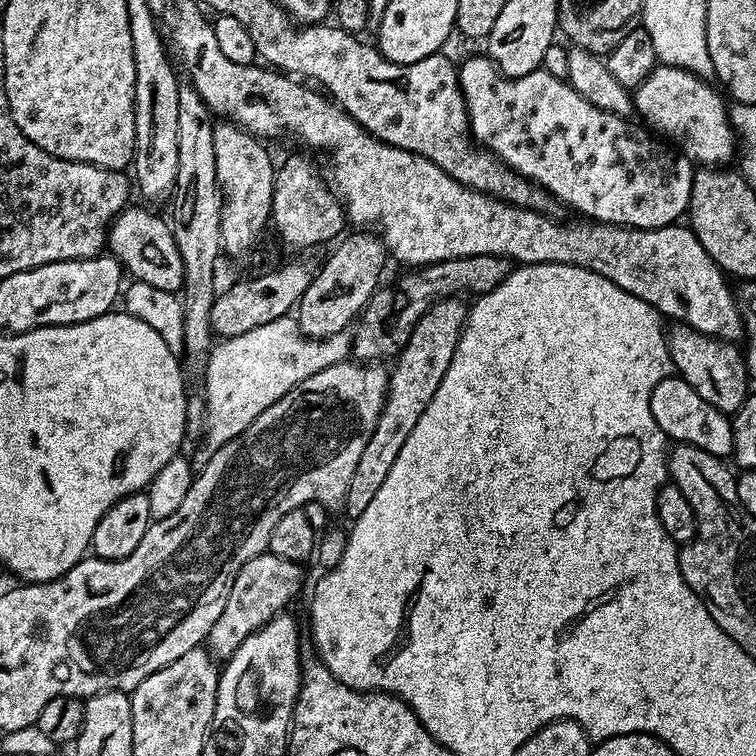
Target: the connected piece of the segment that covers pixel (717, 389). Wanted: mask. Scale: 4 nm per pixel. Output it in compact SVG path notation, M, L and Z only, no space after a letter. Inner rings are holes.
M676 322L671 327L667 329L666 335L675 375L685 380L694 394L698 394L698 398L706 398L706 402L710 402L710 406L714 406L719 412L736 412L750 391L750 377L743 351L733 341L707 336L694 330L689 324Z

